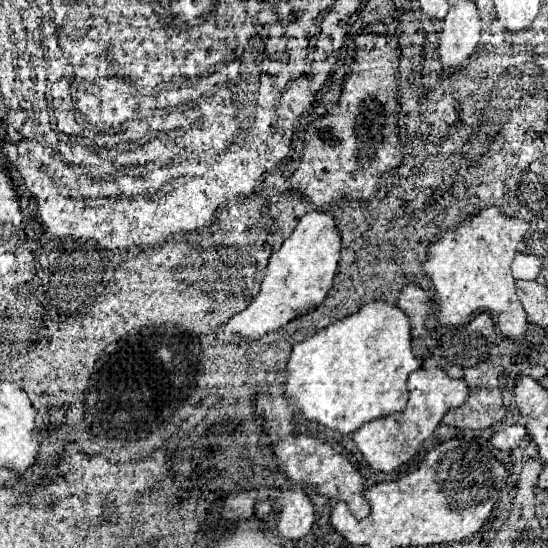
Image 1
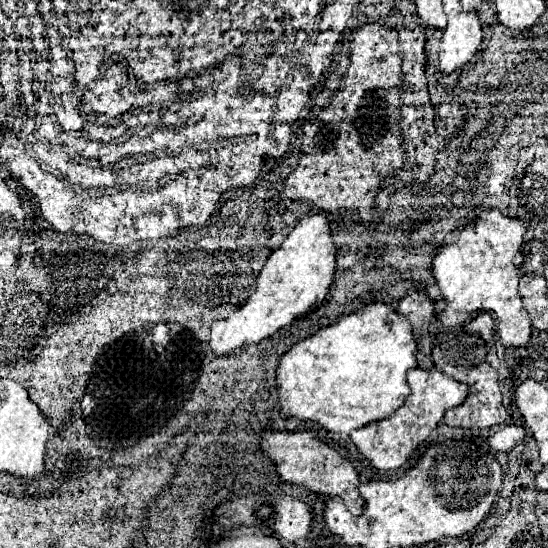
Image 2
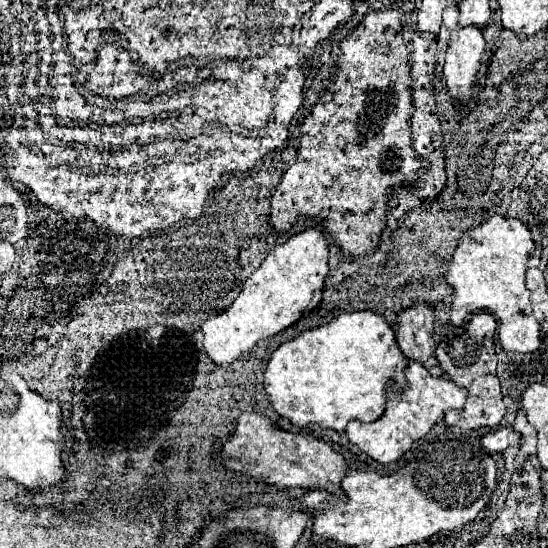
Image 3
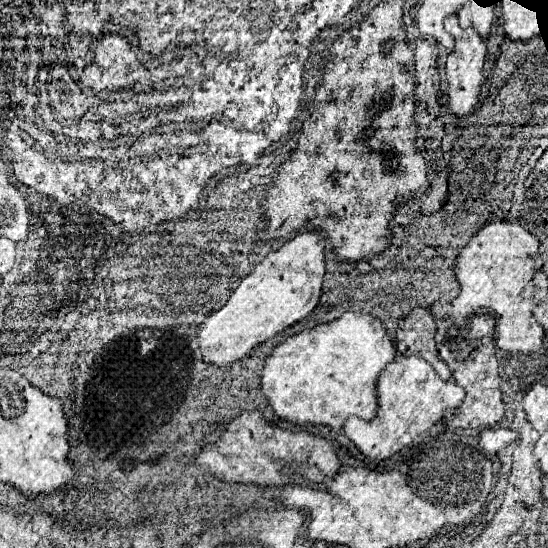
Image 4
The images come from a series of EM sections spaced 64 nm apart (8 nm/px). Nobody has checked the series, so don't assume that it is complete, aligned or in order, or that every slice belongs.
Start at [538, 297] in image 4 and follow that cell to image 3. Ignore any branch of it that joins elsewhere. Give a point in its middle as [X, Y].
[546, 312]

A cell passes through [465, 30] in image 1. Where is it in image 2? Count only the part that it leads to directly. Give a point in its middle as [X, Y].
[462, 39]

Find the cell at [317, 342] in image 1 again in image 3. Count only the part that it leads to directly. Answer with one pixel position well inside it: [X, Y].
[341, 372]

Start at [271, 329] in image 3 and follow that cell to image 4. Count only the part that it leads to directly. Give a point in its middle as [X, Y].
[287, 286]

